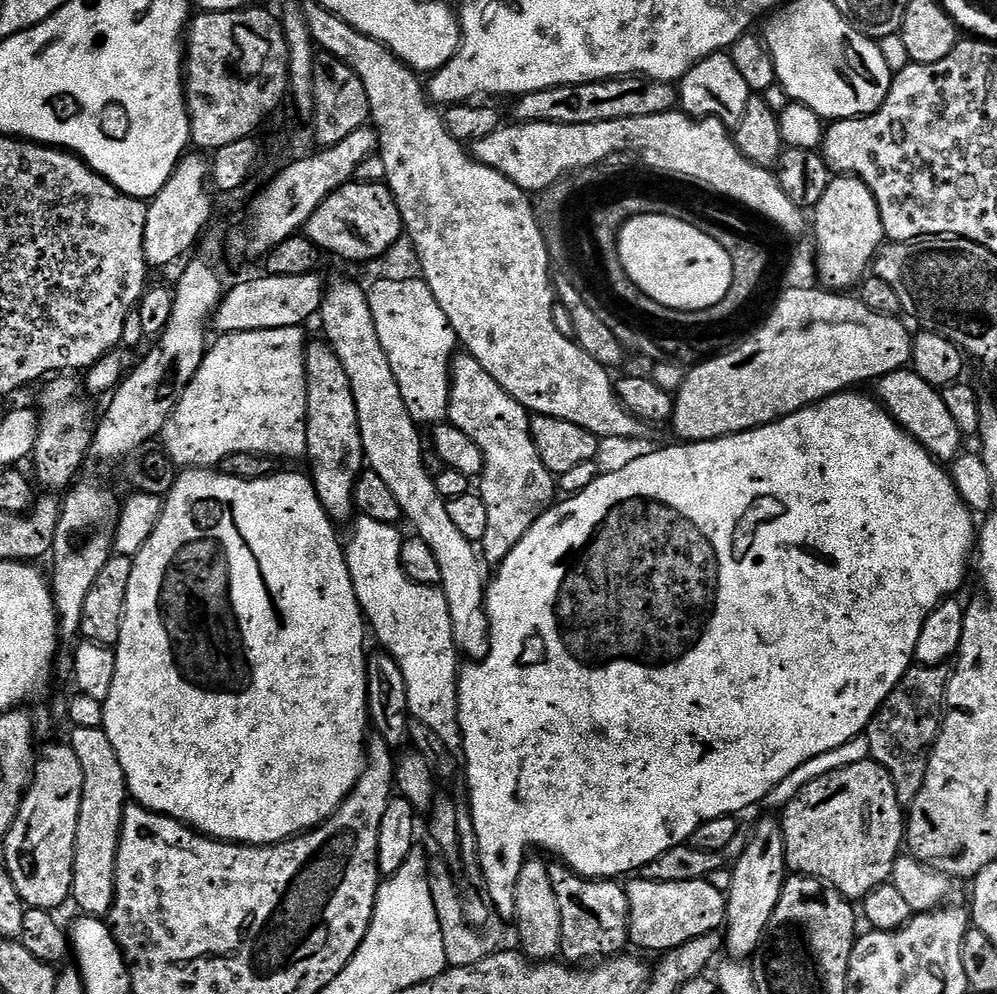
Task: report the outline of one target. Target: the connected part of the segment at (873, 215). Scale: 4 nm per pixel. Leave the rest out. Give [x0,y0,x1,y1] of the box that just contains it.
[814,175,886,290]

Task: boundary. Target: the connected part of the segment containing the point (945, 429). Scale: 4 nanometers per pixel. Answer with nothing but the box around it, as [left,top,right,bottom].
[874,367,966,462]

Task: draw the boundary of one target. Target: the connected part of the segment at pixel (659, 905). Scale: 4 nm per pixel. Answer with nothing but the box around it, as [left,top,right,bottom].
[628,878,725,952]

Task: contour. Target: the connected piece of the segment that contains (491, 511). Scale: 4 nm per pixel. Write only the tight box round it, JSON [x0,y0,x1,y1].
[447,352,558,567]

